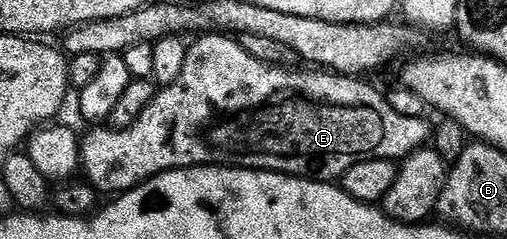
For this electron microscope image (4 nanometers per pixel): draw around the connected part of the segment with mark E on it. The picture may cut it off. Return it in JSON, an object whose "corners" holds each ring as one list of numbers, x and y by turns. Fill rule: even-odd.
{"corners":[[203,33,197,40,189,43,184,68,180,72,180,76,176,76,176,80,172,84,163,86,157,91,154,99,144,108,135,123,123,130,90,128,87,129,90,131,86,135,84,133,81,135,82,160,80,170,83,175,86,173,84,175,85,181,93,186,99,195,106,196,106,194,110,194,109,196,117,196,125,194,127,190,135,190,141,182,147,182,149,178,155,178,157,174,165,174,168,170,193,170,195,166,220,166,240,170,267,170,273,174,285,174,292,178,309,178,311,182,334,184,345,178,348,171,358,162,366,162,371,158,372,160,388,160,398,164,409,158,411,154,418,153,431,141,432,126,426,123,427,119,425,117,400,116,400,112,396,112,396,108,392,108,389,97,364,83,367,81,333,72,314,72,318,74,290,73,294,72,280,65,270,65,254,56,250,56,238,41,225,33]]}

